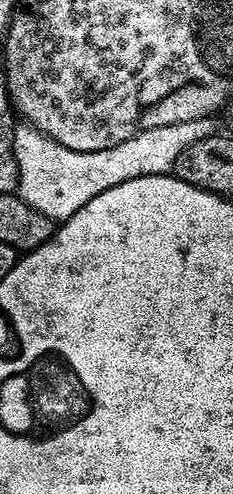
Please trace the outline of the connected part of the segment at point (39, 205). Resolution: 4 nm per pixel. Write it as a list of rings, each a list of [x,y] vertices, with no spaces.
[[[201,117],[188,123],[141,129],[132,139],[124,139],[124,143],[116,143],[116,147],[104,151],[72,151],[22,123],[16,129],[16,145],[19,150],[26,149],[24,181],[30,184],[30,205],[36,207],[40,215],[48,215],[56,223],[65,223],[88,203],[88,199],[96,199],[100,191],[108,191],[108,187],[116,187],[116,183],[128,183],[128,179],[169,174],[176,159],[180,159],[180,151],[192,147],[192,143],[200,139],[217,136],[214,121]]]

